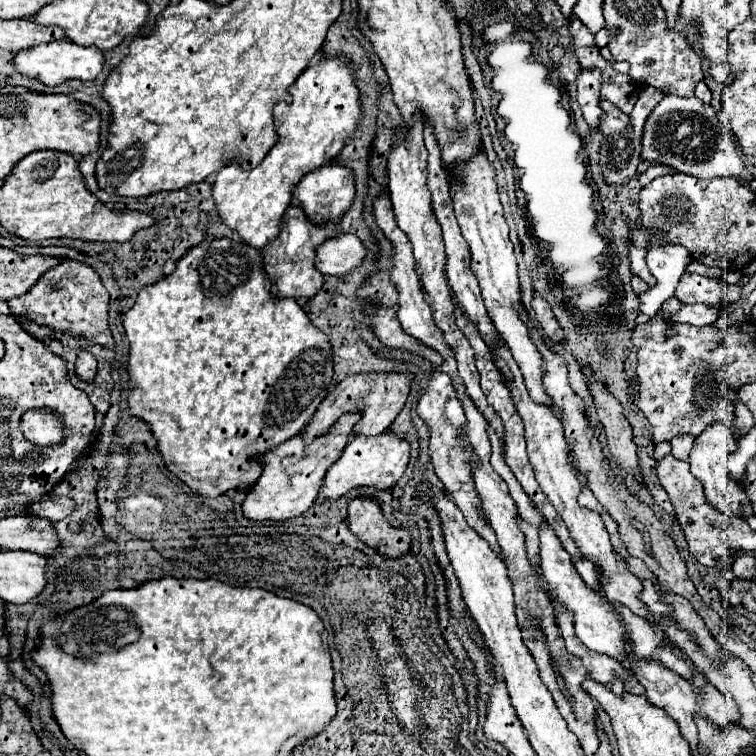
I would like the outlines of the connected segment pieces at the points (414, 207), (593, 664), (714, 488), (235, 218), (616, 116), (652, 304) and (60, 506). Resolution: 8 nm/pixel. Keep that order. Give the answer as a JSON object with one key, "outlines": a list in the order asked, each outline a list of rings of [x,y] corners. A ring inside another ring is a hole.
{"outlines":[[[[415,114],[413,128],[405,130],[403,138],[393,146],[393,150],[389,154],[389,198],[393,202],[397,226],[407,234],[409,242],[413,244],[413,256],[415,256],[415,262],[417,262],[417,274],[419,274],[425,298],[427,298],[429,306],[433,308],[433,318],[435,318],[437,326],[443,330],[445,342],[451,344],[451,348],[455,350],[455,356],[457,356],[457,362],[459,362],[459,376],[463,378],[463,384],[467,388],[467,396],[475,402],[475,406],[485,416],[489,426],[497,432],[497,436],[501,440],[501,448],[505,452],[503,424],[501,424],[499,416],[495,414],[495,410],[491,410],[491,406],[487,406],[485,394],[483,394],[483,390],[479,386],[479,370],[475,366],[475,354],[473,354],[471,344],[467,342],[465,334],[455,324],[455,306],[453,306],[451,290],[447,286],[447,274],[445,274],[445,260],[447,260],[447,256],[445,256],[445,242],[443,242],[443,236],[441,236],[439,222],[437,222],[437,218],[433,214],[431,192],[427,188],[427,148],[423,144],[423,128],[425,128],[423,126],[423,118],[419,118],[419,114]]],[[[555,604],[555,612],[557,612],[557,624],[561,628],[561,636],[565,640],[565,646],[567,646],[567,652],[571,652],[573,656],[577,656],[583,664],[583,668],[587,670],[587,674],[601,682],[601,684],[611,684],[613,676],[619,674],[627,680],[627,690],[631,694],[643,694],[643,686],[635,680],[633,672],[627,670],[621,662],[605,656],[605,654],[599,654],[599,652],[591,652],[587,650],[587,646],[583,646],[583,642],[579,642],[579,638],[575,636],[573,632],[573,622],[571,622],[571,614],[567,614],[567,610],[563,610],[559,604]]],[[[737,404],[735,408],[735,422],[729,424],[715,424],[709,426],[699,438],[695,438],[695,446],[689,454],[689,464],[691,464],[691,474],[703,484],[705,488],[705,498],[707,502],[717,510],[717,512],[733,512],[741,516],[743,508],[751,506],[751,500],[747,496],[747,492],[743,490],[743,486],[739,486],[731,476],[729,470],[725,466],[725,456],[729,456],[735,450],[735,430],[749,430],[753,426],[753,416],[751,412],[745,410],[745,406]]],[[[343,54],[321,56],[289,86],[293,102],[275,106],[279,142],[253,170],[243,170],[237,162],[215,174],[213,198],[221,220],[239,232],[255,248],[263,248],[279,234],[283,214],[291,204],[293,186],[311,170],[329,164],[355,134],[361,122],[361,92],[355,80],[355,64]]],[[[609,100],[601,102],[603,108],[603,122],[601,122],[601,132],[605,136],[613,136],[613,134],[623,134],[629,132],[629,114],[623,114],[615,104],[611,104]]],[[[653,246],[647,252],[647,268],[655,276],[657,284],[641,294],[641,304],[639,310],[645,312],[647,316],[653,316],[659,306],[675,294],[677,282],[683,276],[687,264],[691,262],[691,254],[685,250],[685,246]]],[[[47,496],[43,502],[35,502],[35,506],[27,508],[29,514],[39,518],[51,518],[51,522],[59,522],[67,518],[75,510],[75,500],[67,496]]]]}

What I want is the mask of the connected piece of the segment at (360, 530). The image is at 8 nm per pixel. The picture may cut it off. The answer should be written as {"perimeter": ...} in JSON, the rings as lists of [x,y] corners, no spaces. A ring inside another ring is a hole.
{"perimeter":[[[357,496],[349,502],[349,528],[367,546],[377,548],[387,558],[397,558],[411,548],[411,532],[393,528],[373,496]]]}

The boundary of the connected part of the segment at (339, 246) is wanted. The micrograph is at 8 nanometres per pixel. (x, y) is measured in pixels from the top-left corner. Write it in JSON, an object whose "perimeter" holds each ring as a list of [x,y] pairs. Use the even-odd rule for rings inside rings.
{"perimeter":[[[343,232],[339,238],[331,238],[331,242],[319,246],[315,262],[319,266],[319,272],[327,276],[347,276],[355,268],[363,266],[367,254],[367,246],[355,234]]]}

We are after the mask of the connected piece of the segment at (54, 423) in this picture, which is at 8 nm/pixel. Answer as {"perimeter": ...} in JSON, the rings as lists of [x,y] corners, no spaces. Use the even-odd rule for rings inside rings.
{"perimeter":[[[49,408],[27,410],[19,420],[19,428],[35,446],[57,446],[65,438],[63,418]]]}

